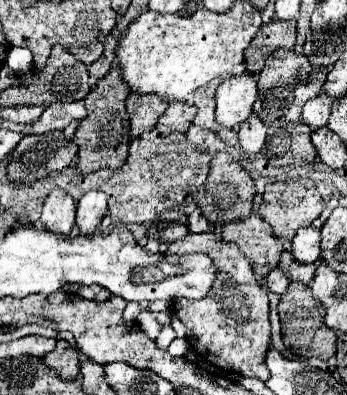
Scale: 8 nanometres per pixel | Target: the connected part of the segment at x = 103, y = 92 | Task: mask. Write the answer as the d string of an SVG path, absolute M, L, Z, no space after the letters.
M116 60L112 62L110 72L100 78L88 96L86 102L86 118L78 124L74 132L74 142L78 144L78 160L76 168L82 174L96 172L96 168L120 168L128 158L128 146L130 146L130 120L126 114L126 96L128 96L128 84L124 84L124 76L120 76L120 64Z

